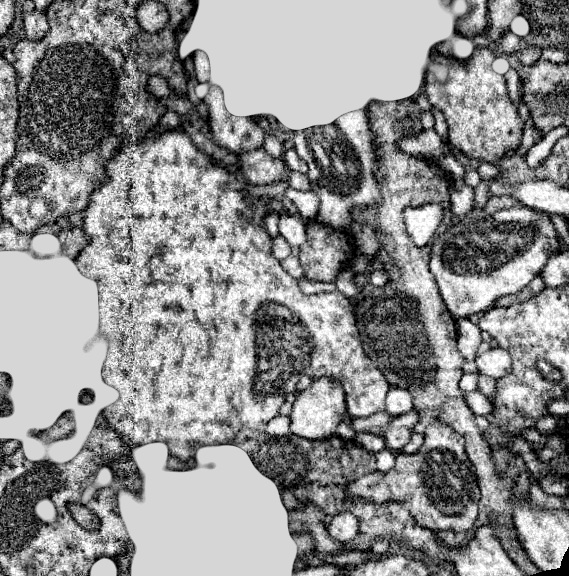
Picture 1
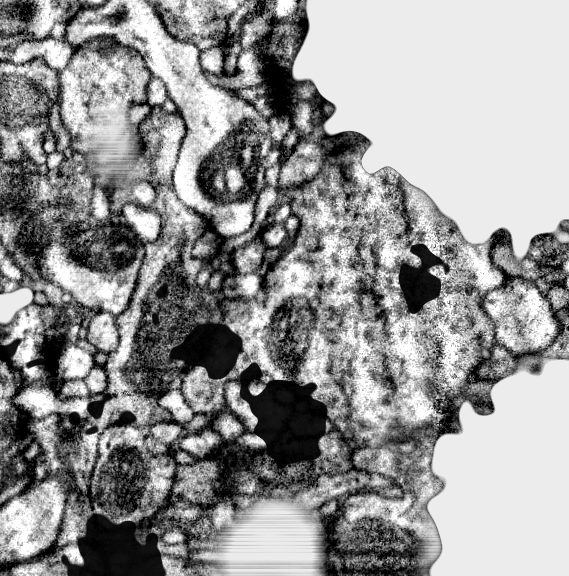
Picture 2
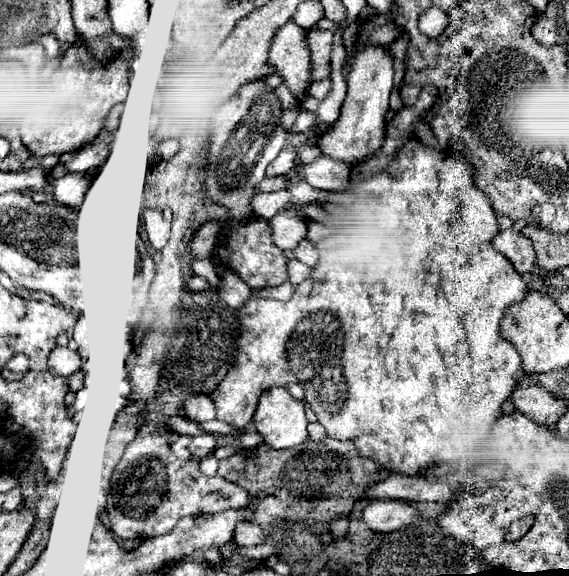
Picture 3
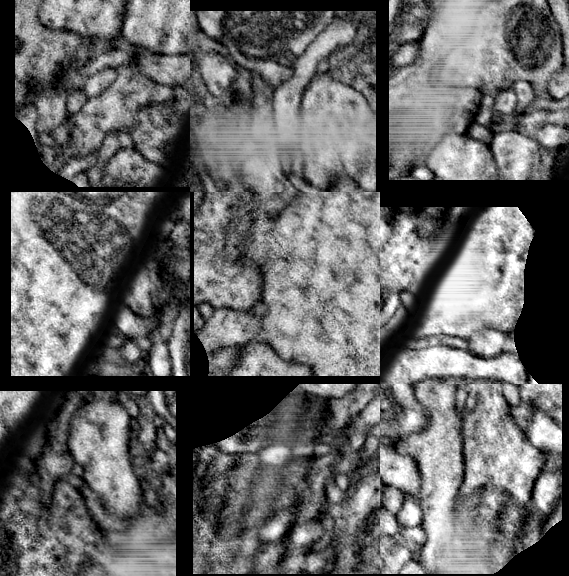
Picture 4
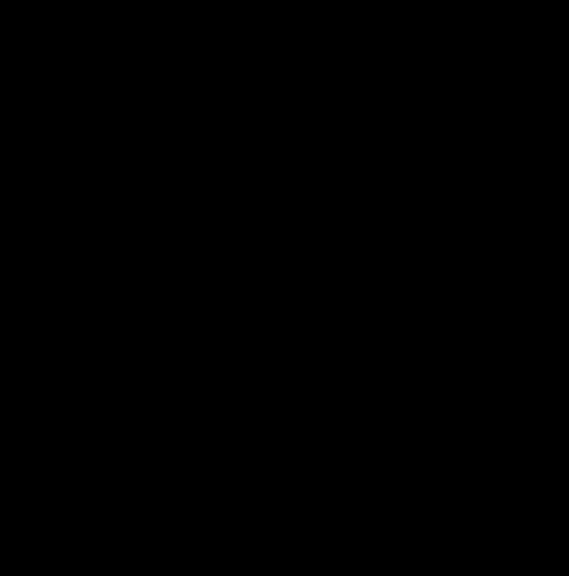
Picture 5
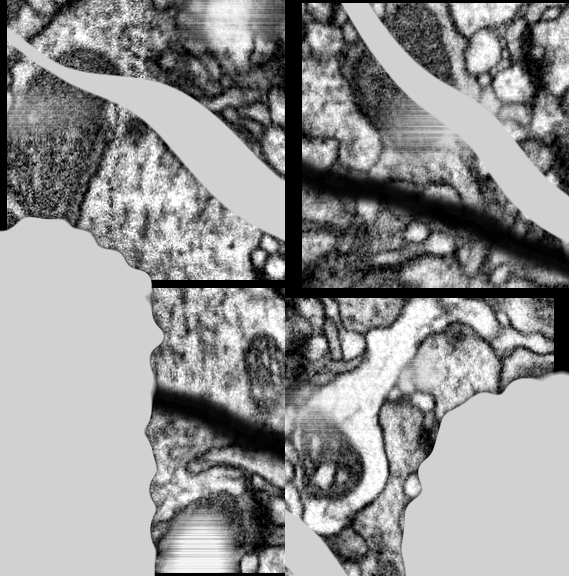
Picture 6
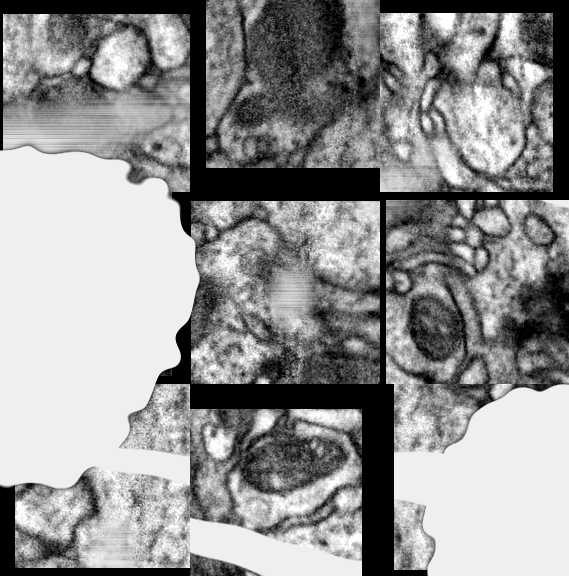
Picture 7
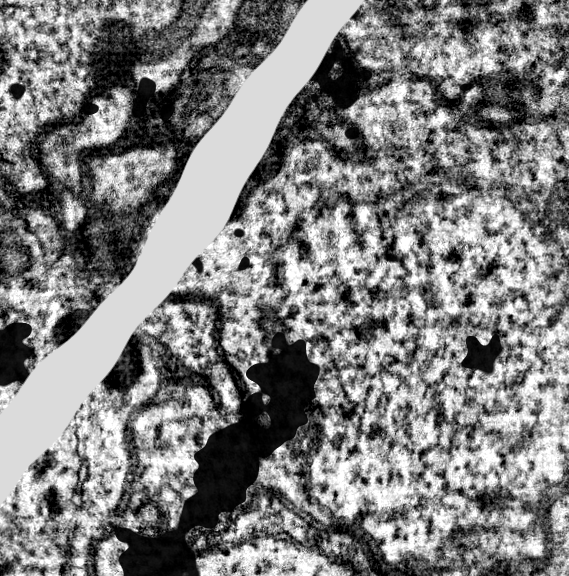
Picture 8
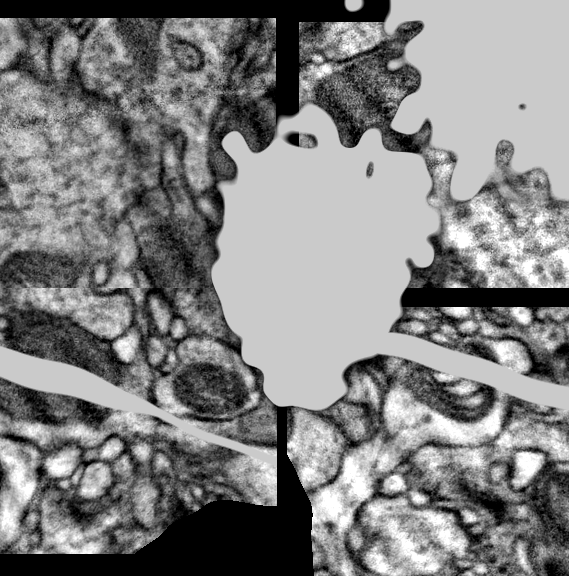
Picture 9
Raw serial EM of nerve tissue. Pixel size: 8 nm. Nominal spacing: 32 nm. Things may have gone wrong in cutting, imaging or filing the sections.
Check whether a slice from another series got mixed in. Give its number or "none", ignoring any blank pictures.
8

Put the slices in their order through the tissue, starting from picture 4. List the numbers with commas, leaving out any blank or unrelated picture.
4, 7, 3, 1, 9, 2, 6

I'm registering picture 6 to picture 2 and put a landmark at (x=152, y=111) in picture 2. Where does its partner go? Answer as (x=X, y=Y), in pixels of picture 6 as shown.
(x=411, y=398)

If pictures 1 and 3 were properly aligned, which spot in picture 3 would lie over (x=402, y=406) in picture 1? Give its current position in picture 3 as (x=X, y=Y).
(x=197, y=414)

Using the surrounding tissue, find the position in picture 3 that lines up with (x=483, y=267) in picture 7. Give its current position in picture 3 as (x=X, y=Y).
(x=67, y=412)

